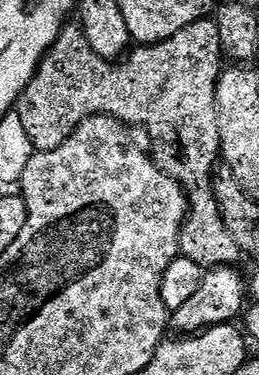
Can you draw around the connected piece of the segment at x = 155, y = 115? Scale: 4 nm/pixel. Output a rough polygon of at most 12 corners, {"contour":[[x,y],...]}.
{"contour":[[209,17],[123,61],[65,25],[20,95],[36,151],[141,127],[188,192],[183,258],[239,264],[212,170],[226,67]]}

